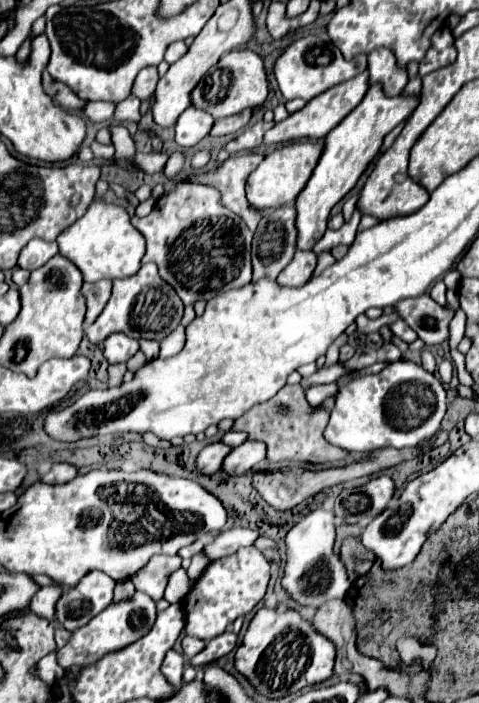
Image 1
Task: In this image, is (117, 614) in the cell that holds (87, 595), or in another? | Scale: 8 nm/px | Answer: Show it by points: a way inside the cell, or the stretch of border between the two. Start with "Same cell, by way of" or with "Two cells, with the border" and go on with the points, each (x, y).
Two cells, with the border (72, 632), (87, 625), (93, 618), (96, 618), (96, 615), (102, 613), (106, 607), (111, 606), (113, 602)

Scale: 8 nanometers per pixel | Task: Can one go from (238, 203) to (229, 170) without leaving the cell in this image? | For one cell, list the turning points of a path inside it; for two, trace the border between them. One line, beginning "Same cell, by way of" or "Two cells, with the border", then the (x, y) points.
Same cell, by way of (235, 186)

